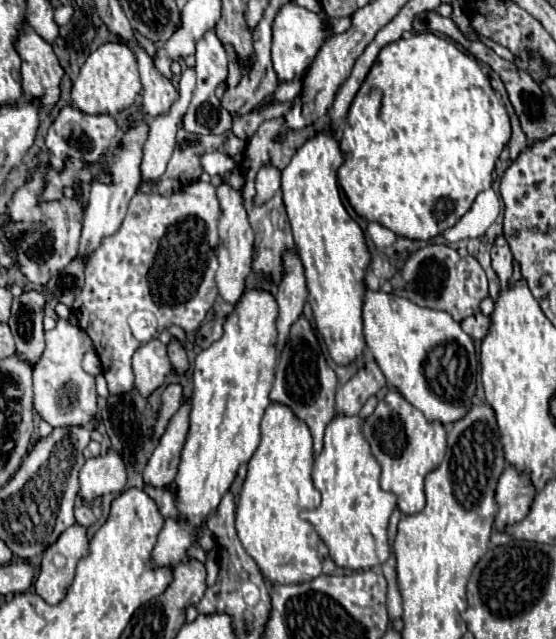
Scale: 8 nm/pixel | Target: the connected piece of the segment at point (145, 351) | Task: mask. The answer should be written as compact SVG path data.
M158 339L140 345L132 357L132 369L136 375L136 389L140 393L152 393L166 381L166 373L172 371L166 355L166 345Z

